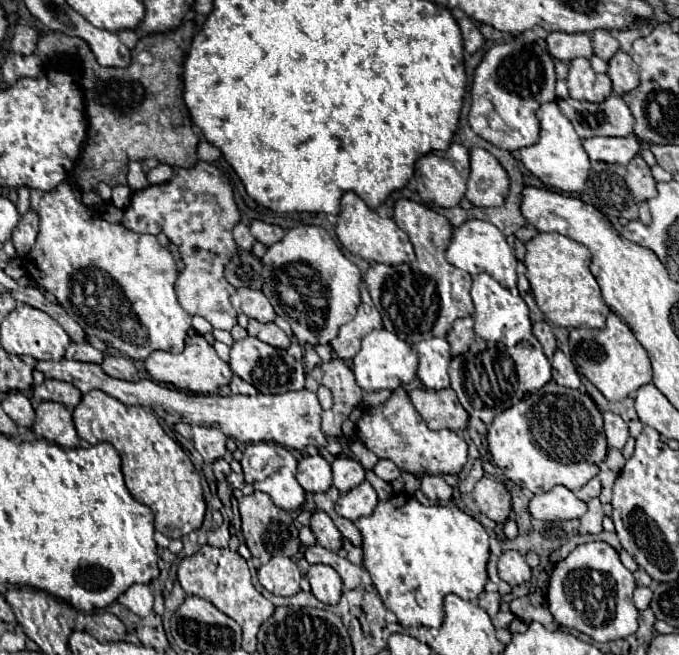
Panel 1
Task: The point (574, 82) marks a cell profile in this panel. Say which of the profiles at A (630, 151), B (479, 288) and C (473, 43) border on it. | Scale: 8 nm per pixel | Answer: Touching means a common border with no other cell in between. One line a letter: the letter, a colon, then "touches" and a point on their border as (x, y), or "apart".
A: apart
B: apart
C: apart

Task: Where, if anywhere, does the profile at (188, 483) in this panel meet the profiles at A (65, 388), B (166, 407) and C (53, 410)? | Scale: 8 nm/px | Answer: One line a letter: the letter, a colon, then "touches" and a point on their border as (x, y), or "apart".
A: touches (78, 403)
B: touches (124, 403)
C: touches (74, 426)

